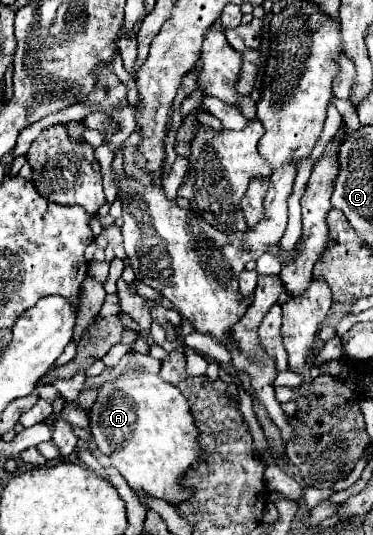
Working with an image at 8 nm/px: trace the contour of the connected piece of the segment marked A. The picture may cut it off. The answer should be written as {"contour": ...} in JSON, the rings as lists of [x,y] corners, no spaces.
{"contour":[[[135,367],[127,375],[119,375],[113,381],[107,381],[99,387],[97,399],[89,409],[89,427],[99,451],[107,453],[113,459],[115,469],[127,479],[129,487],[137,491],[145,491],[155,497],[163,497],[169,503],[179,503],[189,497],[179,485],[179,477],[197,463],[203,453],[197,445],[197,427],[193,425],[193,417],[189,413],[187,399],[181,395],[177,387],[167,383],[155,373],[147,373],[143,367]]]}

